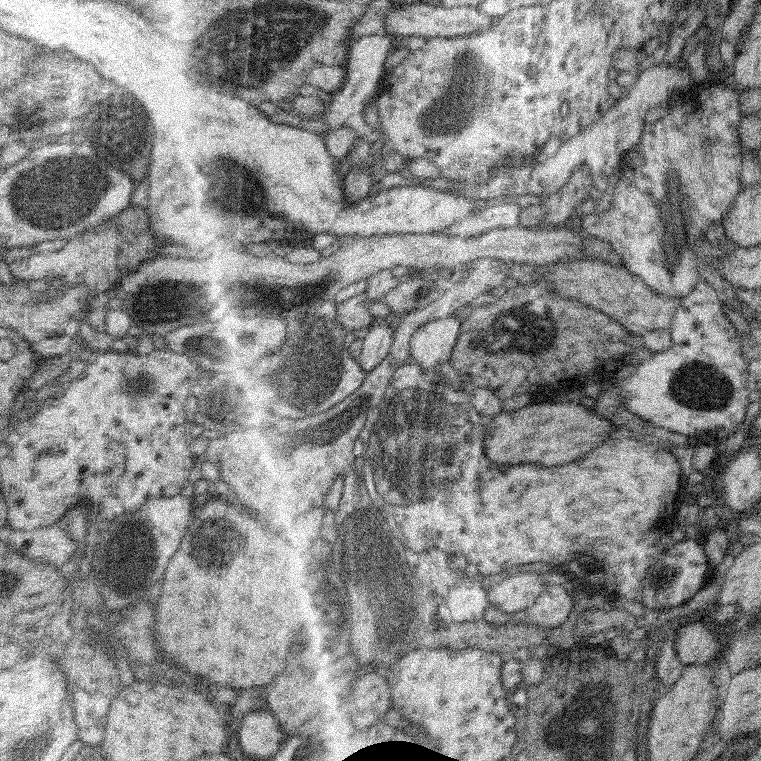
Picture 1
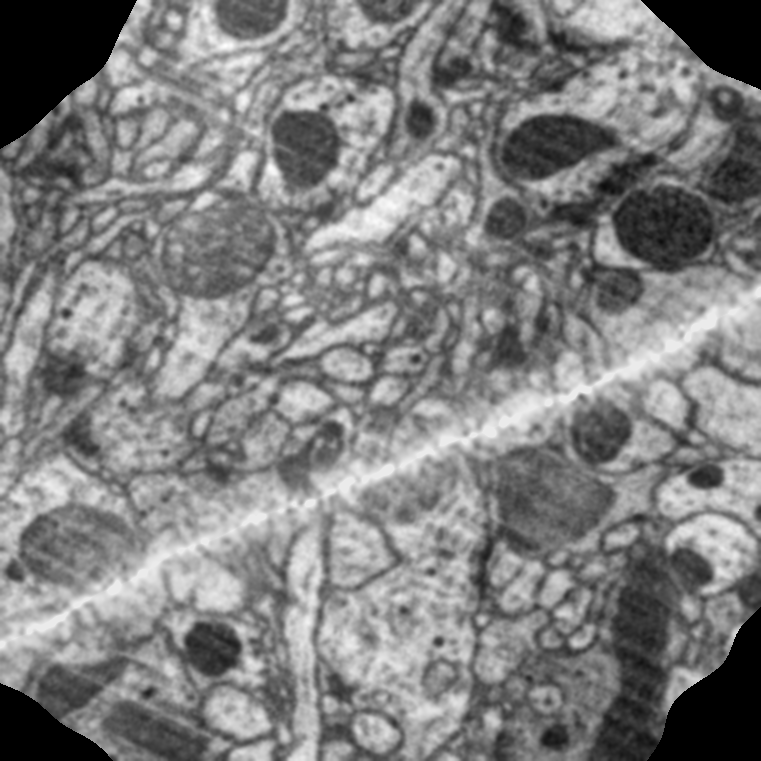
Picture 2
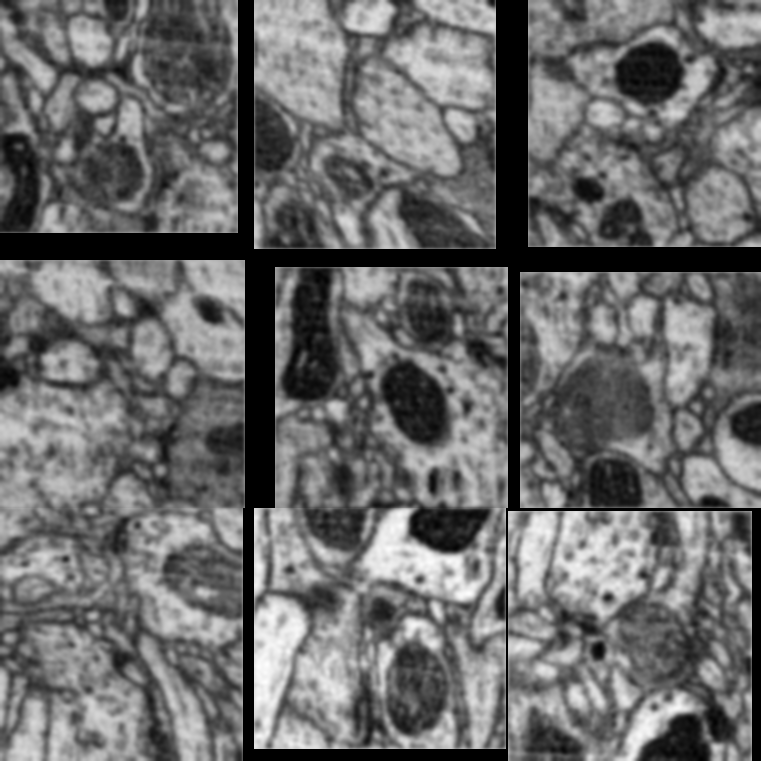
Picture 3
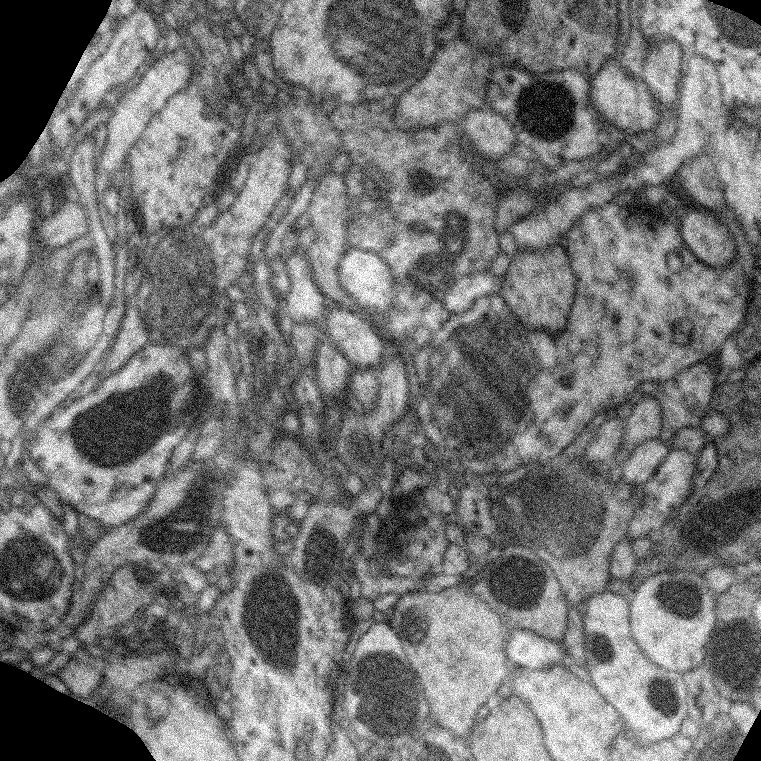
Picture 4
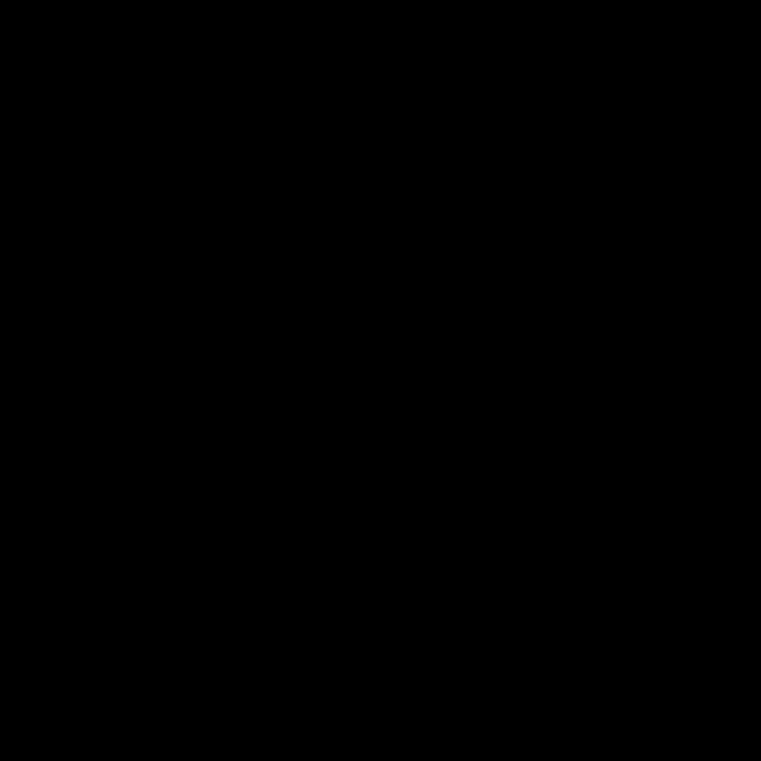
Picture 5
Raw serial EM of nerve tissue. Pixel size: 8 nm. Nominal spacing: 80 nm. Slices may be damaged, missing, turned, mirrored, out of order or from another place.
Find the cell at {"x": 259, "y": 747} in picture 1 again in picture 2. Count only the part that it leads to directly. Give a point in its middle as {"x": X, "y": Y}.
{"x": 663, "y": 400}

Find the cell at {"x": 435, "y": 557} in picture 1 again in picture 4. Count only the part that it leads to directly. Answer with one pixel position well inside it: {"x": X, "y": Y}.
{"x": 604, "y": 445}

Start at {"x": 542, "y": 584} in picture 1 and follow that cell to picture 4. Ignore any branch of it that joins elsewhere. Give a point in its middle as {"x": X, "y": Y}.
{"x": 644, "y": 422}

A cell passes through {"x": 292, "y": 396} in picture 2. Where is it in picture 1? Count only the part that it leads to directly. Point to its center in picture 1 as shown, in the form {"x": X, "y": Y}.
{"x": 432, "y": 343}

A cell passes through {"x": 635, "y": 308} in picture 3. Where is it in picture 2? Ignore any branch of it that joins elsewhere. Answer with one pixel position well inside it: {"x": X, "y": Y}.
{"x": 558, "y": 584}

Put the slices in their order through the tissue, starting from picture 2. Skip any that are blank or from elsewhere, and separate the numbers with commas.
2, 4, 3, 1

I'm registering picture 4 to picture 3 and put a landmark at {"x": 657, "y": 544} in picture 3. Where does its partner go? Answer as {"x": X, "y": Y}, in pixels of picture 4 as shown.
{"x": 223, "y": 190}

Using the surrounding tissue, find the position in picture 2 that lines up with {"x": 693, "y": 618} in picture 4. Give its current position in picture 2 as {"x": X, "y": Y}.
{"x": 718, "y": 572}

